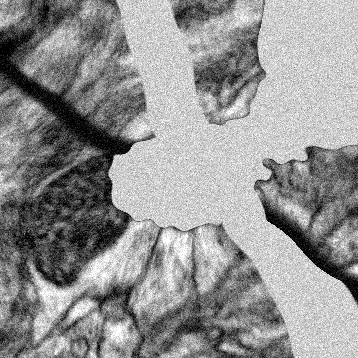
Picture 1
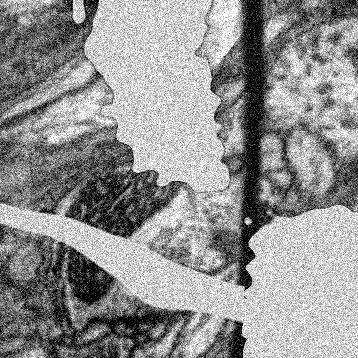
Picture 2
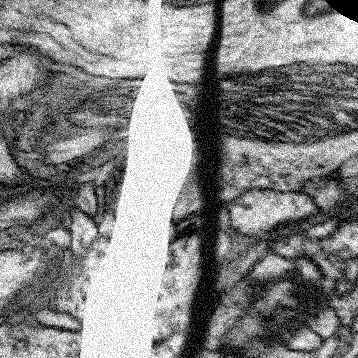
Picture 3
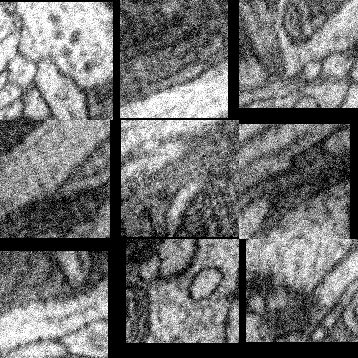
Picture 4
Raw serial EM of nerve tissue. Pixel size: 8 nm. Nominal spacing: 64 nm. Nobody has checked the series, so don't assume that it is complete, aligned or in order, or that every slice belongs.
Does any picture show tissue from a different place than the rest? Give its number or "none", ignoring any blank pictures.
none

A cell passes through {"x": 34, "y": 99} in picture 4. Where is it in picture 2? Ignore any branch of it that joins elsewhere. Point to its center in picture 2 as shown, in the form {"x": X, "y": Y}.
{"x": 282, "y": 178}

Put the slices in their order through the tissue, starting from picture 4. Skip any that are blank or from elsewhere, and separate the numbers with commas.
4, 2, 1, 3

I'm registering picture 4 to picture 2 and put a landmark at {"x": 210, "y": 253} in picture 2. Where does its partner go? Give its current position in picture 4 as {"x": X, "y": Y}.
{"x": 298, "y": 272}

